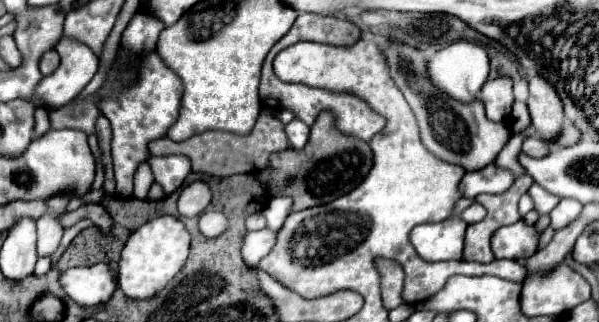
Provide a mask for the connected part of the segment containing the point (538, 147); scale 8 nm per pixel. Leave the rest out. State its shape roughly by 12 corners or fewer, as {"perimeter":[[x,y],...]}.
{"perimeter":[[528,136],[522,152],[530,158],[542,158],[550,152],[548,144]]}

